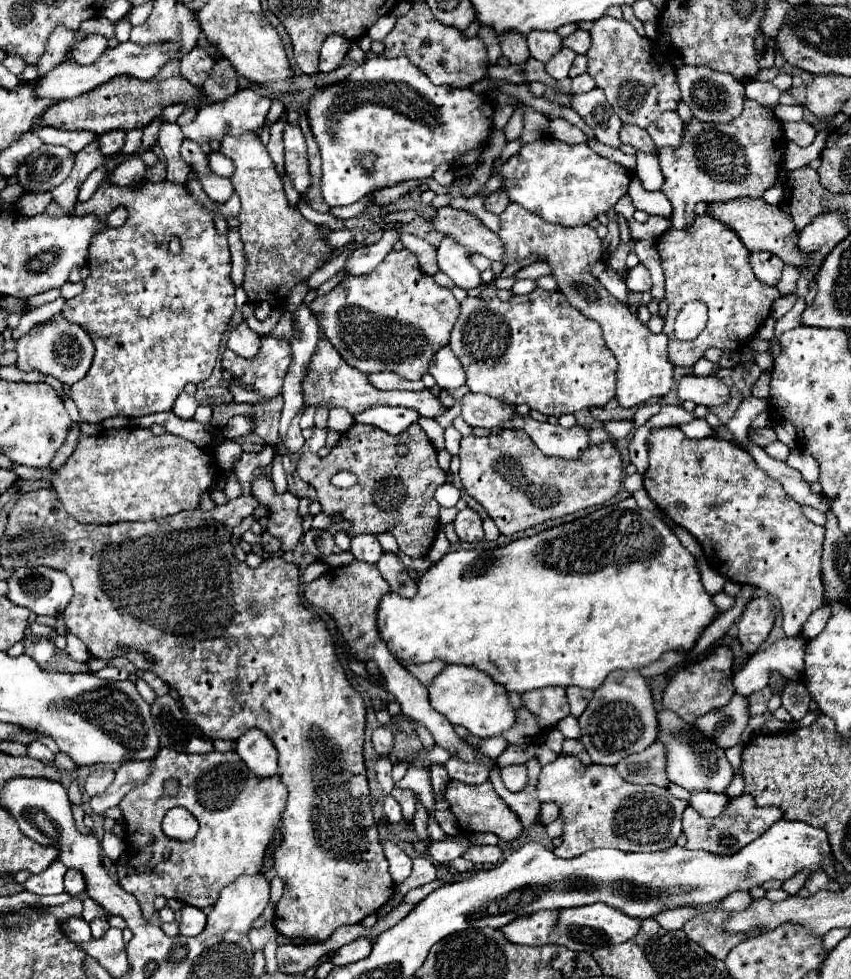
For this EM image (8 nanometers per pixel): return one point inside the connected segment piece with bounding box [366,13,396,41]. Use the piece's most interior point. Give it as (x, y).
(383, 26)

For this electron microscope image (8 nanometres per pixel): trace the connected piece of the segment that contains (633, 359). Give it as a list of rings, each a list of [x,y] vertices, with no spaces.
[[[510,203],[500,213],[498,237],[504,245],[504,265],[512,265],[524,261],[530,255],[538,255],[540,261],[546,261],[550,265],[552,277],[558,283],[558,291],[566,297],[566,301],[584,317],[596,321],[602,327],[602,337],[618,361],[616,399],[622,407],[642,405],[650,397],[664,397],[674,387],[674,365],[668,359],[668,337],[664,333],[656,335],[646,325],[642,325],[640,319],[632,315],[632,311],[624,307],[614,295],[610,295],[592,275],[590,267],[604,259],[602,239],[592,227],[552,225],[542,221],[538,215],[522,209],[518,203]]]

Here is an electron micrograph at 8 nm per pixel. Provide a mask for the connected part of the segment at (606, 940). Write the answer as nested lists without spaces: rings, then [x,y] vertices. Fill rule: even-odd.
[[[594,903],[594,905],[584,905],[578,909],[560,909],[558,911],[558,923],[552,927],[548,945],[562,945],[572,951],[594,951],[598,947],[608,947],[608,945],[618,945],[634,937],[640,929],[640,919],[626,917],[618,913],[618,909],[610,909],[608,905]]]

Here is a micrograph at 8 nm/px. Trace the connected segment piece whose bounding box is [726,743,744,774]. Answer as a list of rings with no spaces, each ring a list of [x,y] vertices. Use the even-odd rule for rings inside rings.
[[[738,743],[738,745],[730,747],[730,749],[726,749],[726,757],[728,757],[730,765],[734,767],[734,774],[736,774],[738,769],[740,769],[740,755],[742,755],[742,749],[744,749],[742,743]]]

